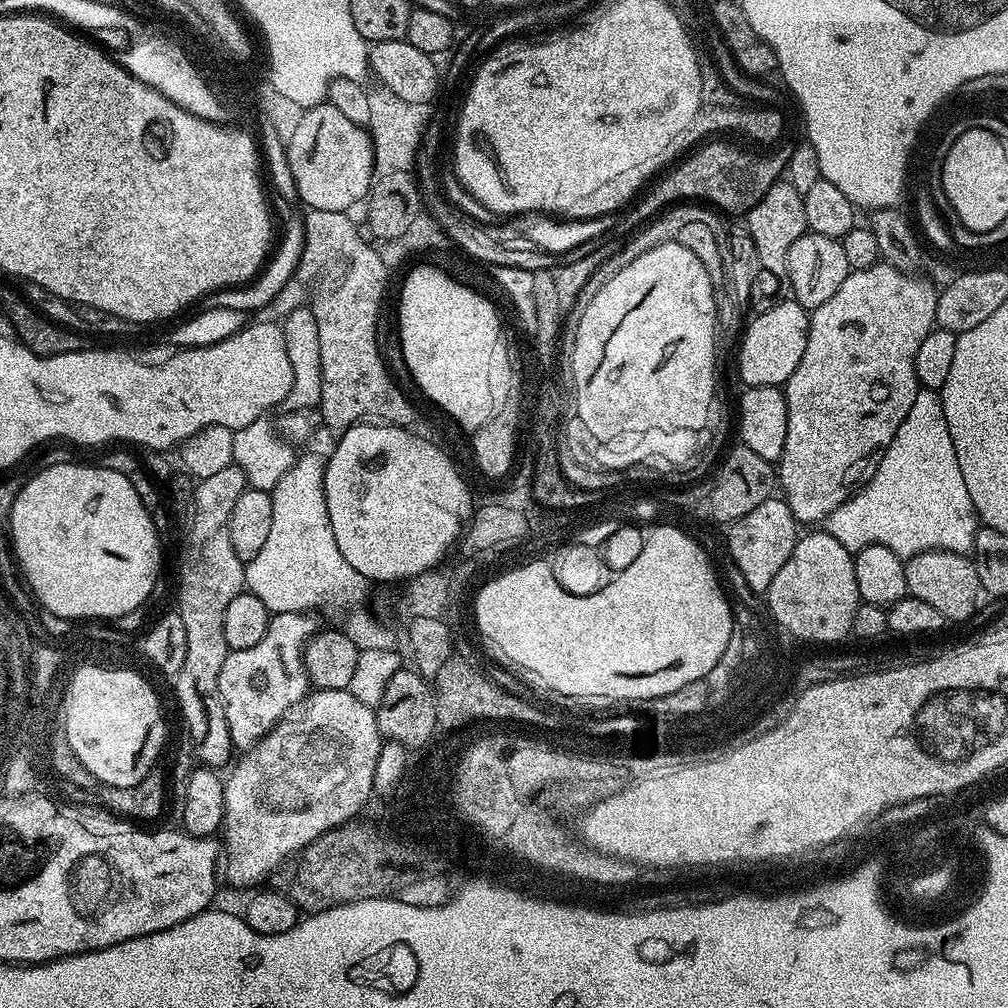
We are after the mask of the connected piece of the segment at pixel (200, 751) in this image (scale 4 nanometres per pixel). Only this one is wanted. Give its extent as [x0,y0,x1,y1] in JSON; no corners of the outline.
[174,462,246,770]

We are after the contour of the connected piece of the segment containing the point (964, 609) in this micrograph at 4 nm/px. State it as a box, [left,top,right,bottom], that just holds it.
[906,552,982,621]

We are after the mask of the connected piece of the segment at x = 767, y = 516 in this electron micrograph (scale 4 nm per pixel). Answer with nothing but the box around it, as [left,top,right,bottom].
[728,498,798,594]

